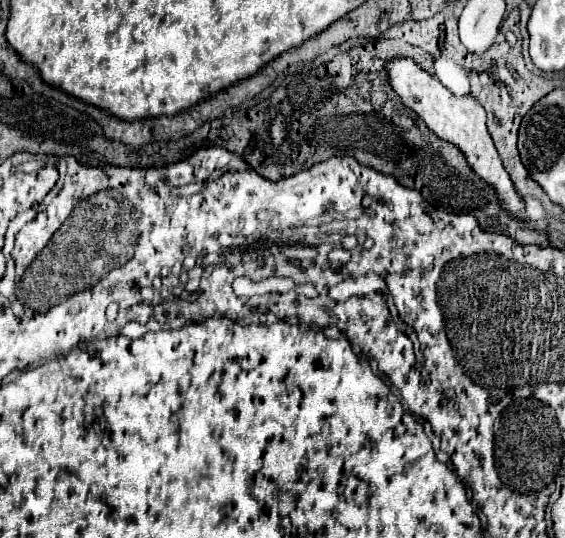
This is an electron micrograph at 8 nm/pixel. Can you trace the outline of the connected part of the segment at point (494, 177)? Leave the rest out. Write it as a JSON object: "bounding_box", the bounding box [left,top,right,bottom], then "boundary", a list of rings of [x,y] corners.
{"bounding_box":[386,58,526,220],"boundary":[[[410,58],[392,60],[386,68],[388,68],[390,84],[396,90],[396,94],[402,98],[404,106],[418,112],[418,116],[426,122],[426,126],[438,138],[442,138],[444,142],[454,144],[466,156],[466,160],[468,160],[470,168],[474,170],[474,174],[478,174],[480,180],[484,180],[488,186],[494,188],[494,192],[498,194],[498,200],[502,204],[502,210],[516,216],[518,220],[526,220],[526,204],[518,196],[518,192],[514,188],[514,182],[510,180],[506,168],[502,166],[500,154],[494,146],[494,140],[490,138],[490,134],[486,130],[486,112],[476,102],[476,98],[470,96],[470,94],[468,96],[452,94],[444,84],[440,84],[432,74],[422,70]]]}

